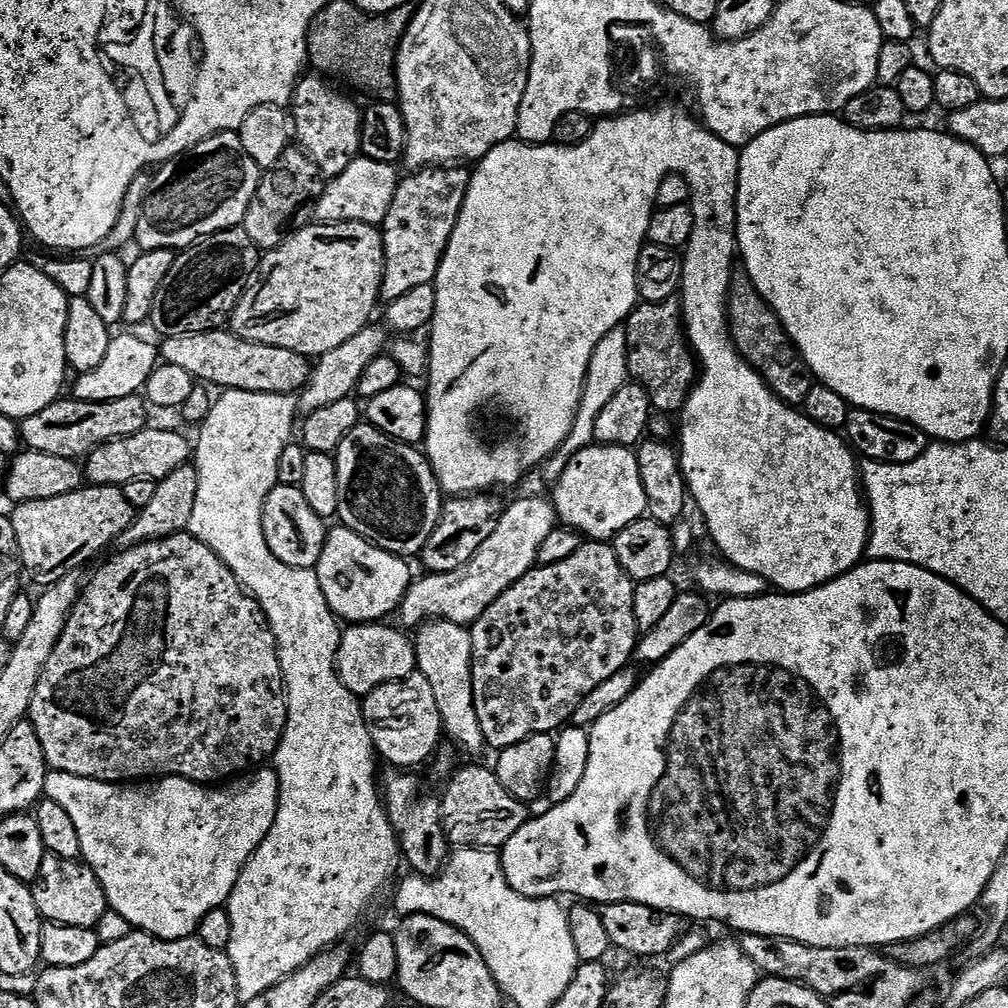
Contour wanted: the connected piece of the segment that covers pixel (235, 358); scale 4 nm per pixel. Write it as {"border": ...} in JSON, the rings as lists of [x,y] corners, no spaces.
{"border":[[[217,330],[214,332],[199,332],[198,334],[174,334],[163,337],[158,348],[158,356],[163,363],[178,366],[192,376],[193,381],[203,382],[217,389],[250,390],[262,394],[286,394],[287,396],[299,393],[306,387],[312,376],[313,361],[302,354],[294,354],[294,350],[282,350],[278,346],[255,344],[249,340],[238,338],[231,330]]]}

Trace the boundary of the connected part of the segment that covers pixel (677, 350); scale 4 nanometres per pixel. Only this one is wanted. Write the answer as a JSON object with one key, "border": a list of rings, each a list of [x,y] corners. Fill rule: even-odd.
{"border":[[[679,299],[637,303],[623,325],[628,343],[628,375],[650,394],[653,409],[660,414],[679,413],[698,379],[698,364],[688,343],[685,317],[680,317]]]}

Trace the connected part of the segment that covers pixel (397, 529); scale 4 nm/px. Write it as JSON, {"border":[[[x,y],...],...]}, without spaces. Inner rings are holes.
{"border":[[[362,422],[342,442],[335,452],[338,466],[338,510],[336,516],[345,528],[354,530],[361,540],[369,541],[381,553],[392,556],[416,556],[423,553],[434,526],[440,520],[442,489],[436,480],[434,470],[428,464],[428,457],[419,447],[403,444],[378,430],[372,424]]]}

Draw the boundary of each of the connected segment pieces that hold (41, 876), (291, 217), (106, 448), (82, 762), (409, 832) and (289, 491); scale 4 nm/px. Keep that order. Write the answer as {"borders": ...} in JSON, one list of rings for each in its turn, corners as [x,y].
{"borders":[[[[51,854],[45,856],[42,870],[38,870],[38,878],[31,889],[41,917],[53,924],[95,928],[102,914],[110,910],[102,882],[98,882],[94,870],[80,860],[63,860]]],[[[289,146],[274,166],[263,169],[256,197],[246,210],[242,225],[257,248],[277,248],[293,229],[303,225],[309,219],[310,205],[324,192],[325,183],[318,166],[296,146]]],[[[146,426],[138,434],[111,440],[94,449],[83,465],[87,483],[123,486],[126,482],[134,482],[134,478],[150,478],[157,481],[166,478],[166,474],[174,474],[193,459],[193,445],[182,433],[171,432],[168,428],[152,427]]],[[[183,531],[161,540],[147,540],[145,544],[120,550],[117,556],[110,557],[93,574],[88,585],[83,585],[80,596],[68,615],[66,626],[54,646],[54,652],[50,654],[50,662],[46,662],[42,678],[38,678],[38,690],[34,690],[28,716],[34,730],[38,730],[42,754],[46,754],[46,762],[51,771],[104,780],[107,784],[181,776],[193,780],[195,784],[216,786],[247,774],[275,757],[288,717],[288,697],[280,665],[280,651],[276,648],[272,627],[260,609],[260,603],[246,591],[239,578],[222,562],[222,558],[210,550],[210,546],[198,542],[198,538]]],[[[388,766],[379,773],[378,784],[382,789],[384,809],[388,820],[393,824],[398,833],[398,844],[408,859],[408,864],[413,873],[418,876],[439,876],[448,862],[450,845],[440,817],[440,802],[434,795],[424,796],[420,800],[420,780],[417,773],[395,766]]],[[[277,483],[276,488],[270,490],[266,498],[262,530],[266,534],[266,546],[270,546],[274,558],[278,558],[278,562],[286,562],[286,566],[295,568],[315,568],[329,534],[326,521],[314,514],[314,509],[310,502],[306,502],[306,494],[302,494],[300,487],[286,486],[282,483]]]]}

